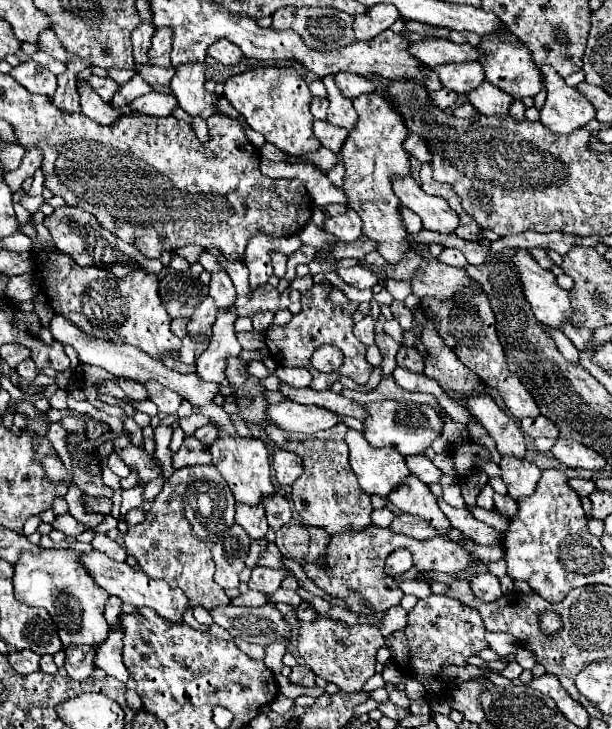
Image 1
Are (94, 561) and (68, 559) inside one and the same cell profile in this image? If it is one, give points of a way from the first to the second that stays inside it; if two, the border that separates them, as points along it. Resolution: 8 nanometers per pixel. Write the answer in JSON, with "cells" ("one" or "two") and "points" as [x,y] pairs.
{"cells":"two","points":[[83,554],[82,564],[84,564],[86,570],[89,570],[90,576],[94,578],[94,582],[106,590],[107,595],[109,595]]}

